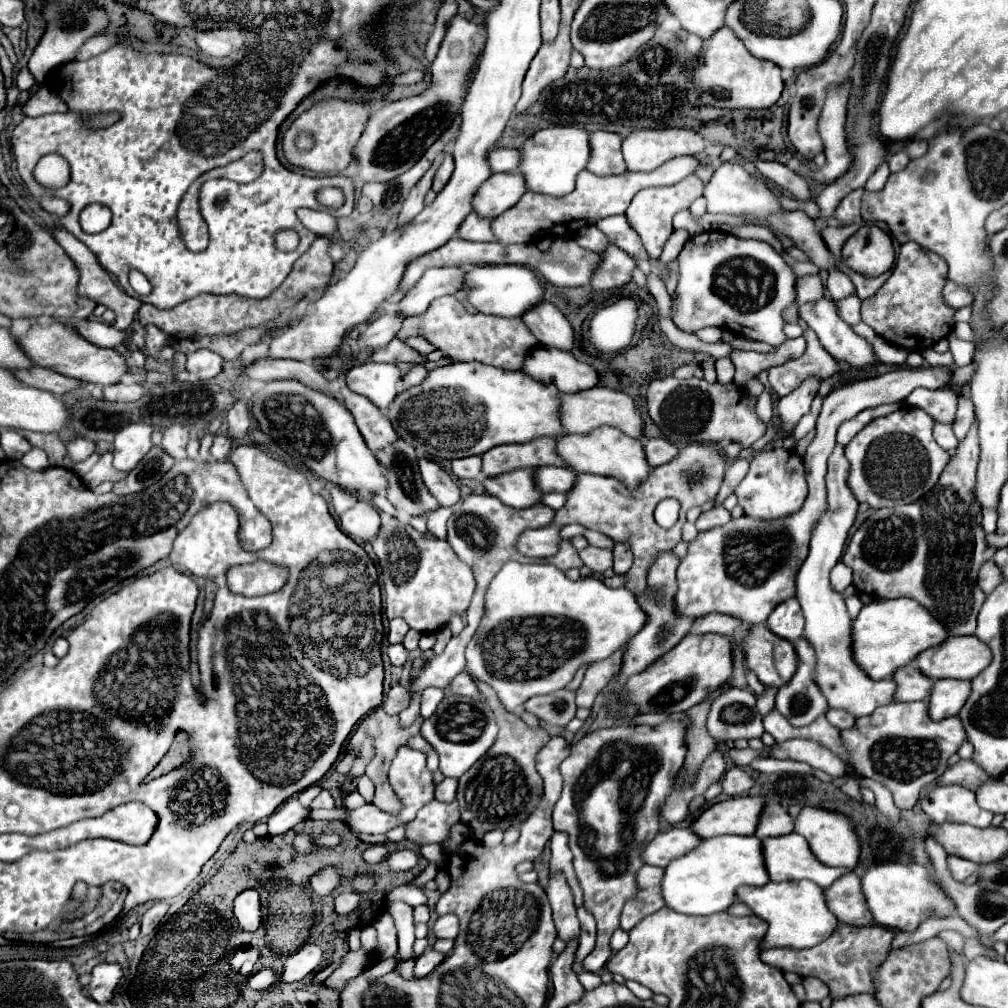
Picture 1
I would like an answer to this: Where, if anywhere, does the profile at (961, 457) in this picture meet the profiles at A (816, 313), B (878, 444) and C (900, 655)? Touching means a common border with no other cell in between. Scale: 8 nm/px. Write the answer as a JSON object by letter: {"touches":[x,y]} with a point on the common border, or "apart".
{"A":"apart","B":{"touches":[917,499]},"C":{"touches":[923,608]}}

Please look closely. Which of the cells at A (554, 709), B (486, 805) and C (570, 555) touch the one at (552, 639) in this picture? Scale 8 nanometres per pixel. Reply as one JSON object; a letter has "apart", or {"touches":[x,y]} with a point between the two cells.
{"A":{"touches":[542,694]},"B":{"touches":[497,696]},"C":{"touches":[554,565]}}

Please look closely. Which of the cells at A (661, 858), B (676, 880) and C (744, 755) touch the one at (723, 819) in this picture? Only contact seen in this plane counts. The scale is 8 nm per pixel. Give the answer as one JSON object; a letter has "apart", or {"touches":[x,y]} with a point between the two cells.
{"A":{"touches":[693,831]},"B":{"touches":[727,834]},"C":"apart"}

